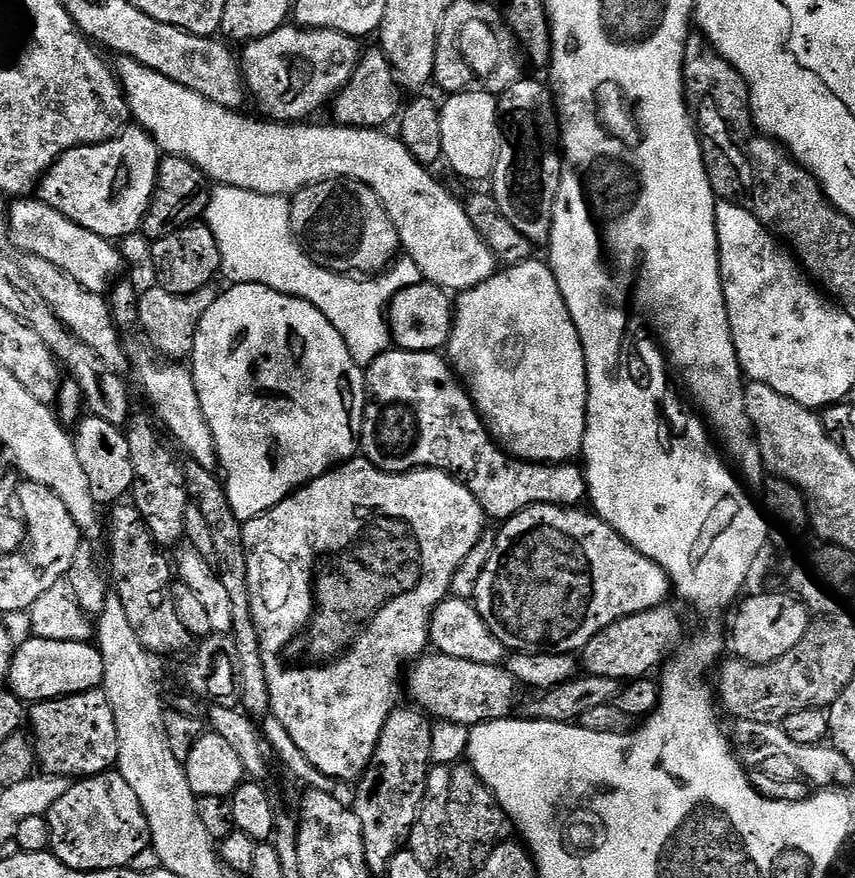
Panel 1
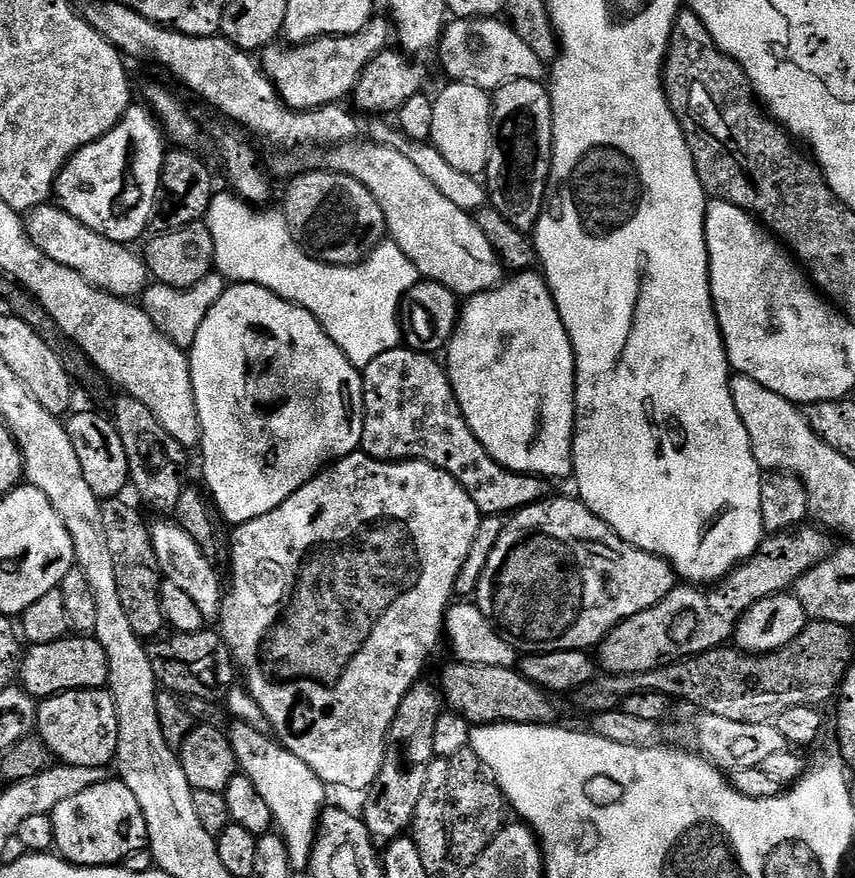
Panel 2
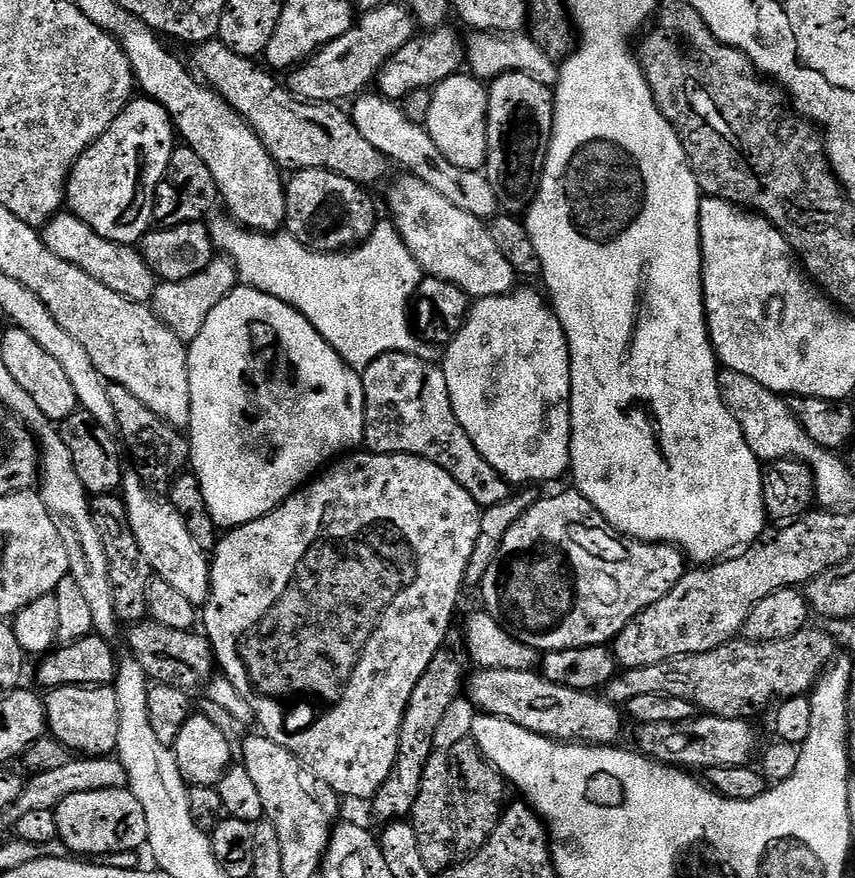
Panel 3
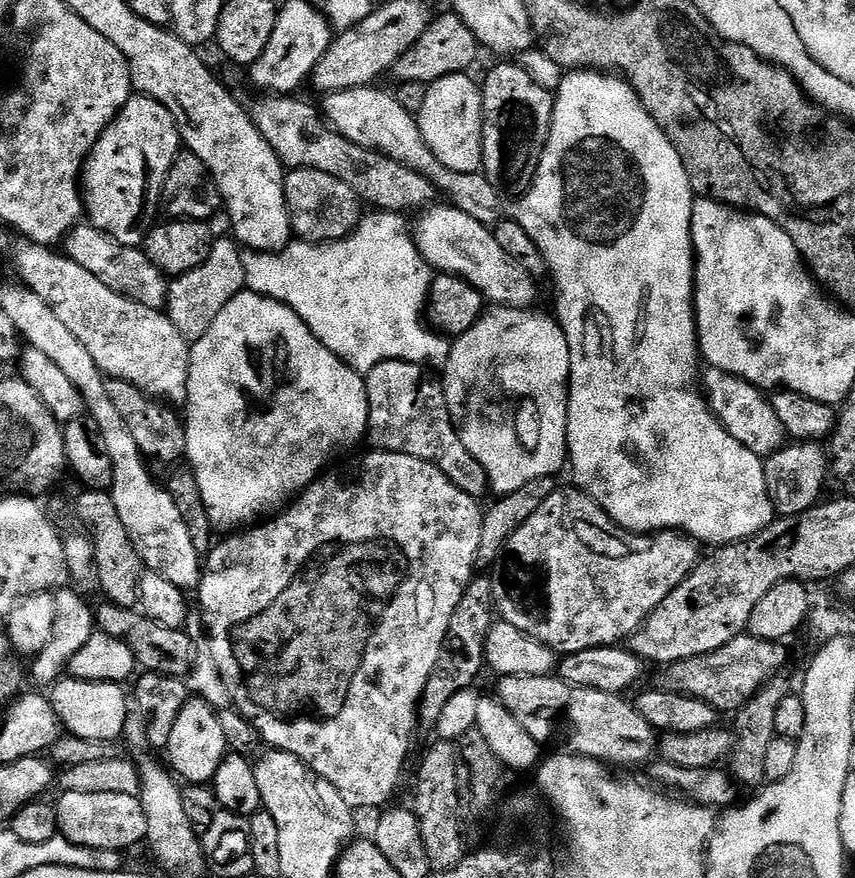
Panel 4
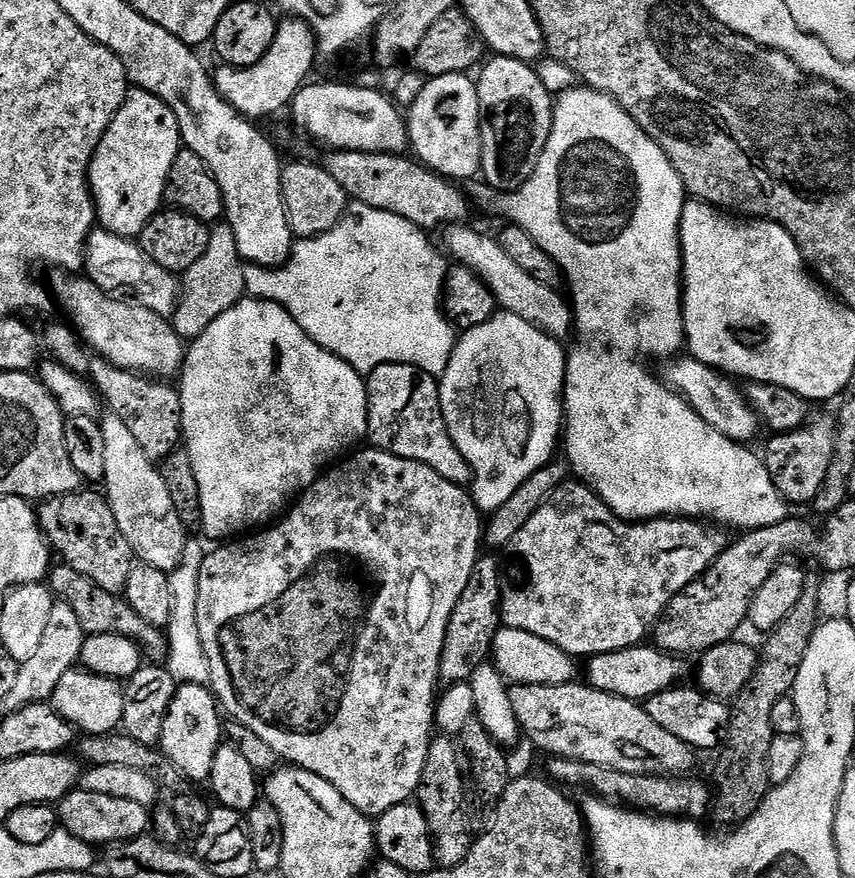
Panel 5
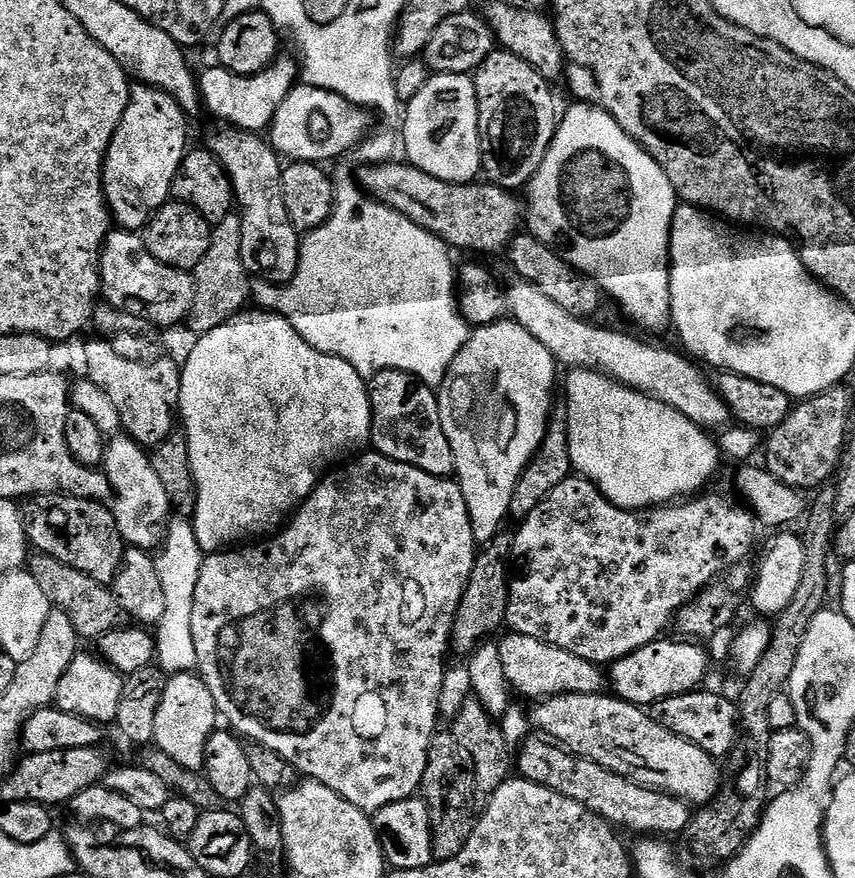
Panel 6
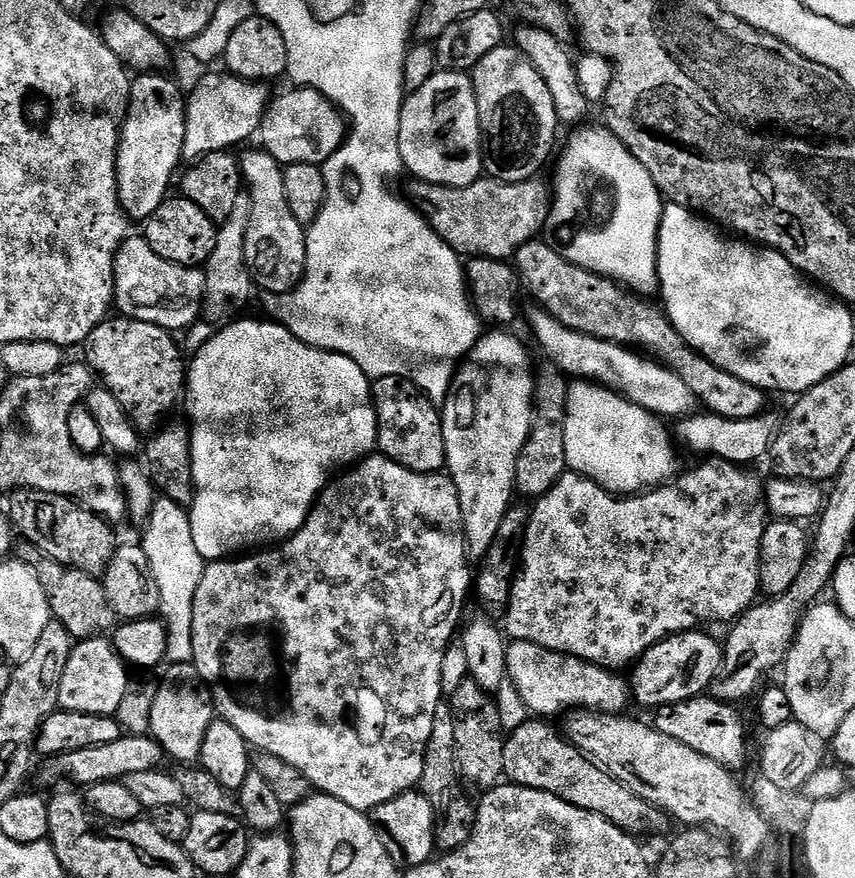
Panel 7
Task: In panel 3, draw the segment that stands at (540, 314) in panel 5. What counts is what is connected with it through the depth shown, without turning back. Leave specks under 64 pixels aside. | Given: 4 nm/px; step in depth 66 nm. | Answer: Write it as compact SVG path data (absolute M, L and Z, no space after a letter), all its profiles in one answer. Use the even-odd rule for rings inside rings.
M400 174L388 192L388 208L392 211L391 223L395 224L398 234L406 242L421 273L458 286L469 298L505 296L517 287L516 271L510 266L510 262L506 262L506 258L502 258L502 250L494 246L489 225L474 214L466 214L466 210L458 210L458 206L452 205L447 198L442 198L442 194L430 190L430 186L426 186L426 182L422 182L417 176Z

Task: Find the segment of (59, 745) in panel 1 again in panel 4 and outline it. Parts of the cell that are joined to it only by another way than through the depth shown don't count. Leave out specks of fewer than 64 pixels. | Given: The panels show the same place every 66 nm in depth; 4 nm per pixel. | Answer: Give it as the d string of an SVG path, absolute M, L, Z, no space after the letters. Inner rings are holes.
M61 678L51 685L50 699L63 731L69 736L90 738L90 742L119 741L130 723L130 696L119 684Z

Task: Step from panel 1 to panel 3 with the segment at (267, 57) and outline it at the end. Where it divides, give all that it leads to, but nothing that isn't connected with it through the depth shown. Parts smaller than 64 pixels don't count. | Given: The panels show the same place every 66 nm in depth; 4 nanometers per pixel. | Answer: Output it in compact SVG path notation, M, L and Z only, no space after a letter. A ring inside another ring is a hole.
M384 2L379 8L365 11L363 15L346 34L317 50L289 75L293 76L286 80L286 84L294 95L301 100L310 100L313 104L351 101L367 89L364 88L367 84L371 85L375 81L385 62L417 35L418 25L403 3Z

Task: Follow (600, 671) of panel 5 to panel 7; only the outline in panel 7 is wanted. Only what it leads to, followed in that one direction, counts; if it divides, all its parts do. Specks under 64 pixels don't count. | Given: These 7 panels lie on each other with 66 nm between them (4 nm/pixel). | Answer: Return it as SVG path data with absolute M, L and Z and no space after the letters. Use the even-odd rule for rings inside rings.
M701 630L667 636L662 642L650 646L635 664L631 665L630 696L644 708L655 710L662 706L674 706L674 702L686 702L695 696L705 695L720 679L720 667L724 665L724 645L718 639L707 636Z

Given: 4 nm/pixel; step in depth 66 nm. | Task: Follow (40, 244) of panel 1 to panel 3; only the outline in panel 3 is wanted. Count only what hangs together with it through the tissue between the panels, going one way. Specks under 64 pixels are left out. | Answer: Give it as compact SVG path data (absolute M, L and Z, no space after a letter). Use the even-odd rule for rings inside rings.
M68 210L61 211L49 220L42 229L42 235L45 246L52 253L58 254L58 258L63 258L65 262L78 266L78 270L86 270L86 274L102 282L102 286L139 304L148 304L151 301L158 281L156 275L150 270L150 266L144 261L139 247L110 242L102 238L102 234L90 230L86 222L82 222Z

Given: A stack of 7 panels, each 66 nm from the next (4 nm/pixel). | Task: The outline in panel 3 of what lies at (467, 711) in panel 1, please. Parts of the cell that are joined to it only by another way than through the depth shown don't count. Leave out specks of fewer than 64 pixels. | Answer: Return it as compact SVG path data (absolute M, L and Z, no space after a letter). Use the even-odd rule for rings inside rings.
M481 668L473 671L466 684L466 699L475 706L477 713L509 720L514 722L514 726L522 726L551 740L612 746L624 732L625 717L617 705L591 692L558 686L536 670L527 672Z

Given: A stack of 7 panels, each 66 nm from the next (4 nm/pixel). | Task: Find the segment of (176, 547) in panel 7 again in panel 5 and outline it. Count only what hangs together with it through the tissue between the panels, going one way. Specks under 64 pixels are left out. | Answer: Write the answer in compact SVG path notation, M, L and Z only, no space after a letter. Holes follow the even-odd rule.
M192 542L185 543L184 557L172 573L170 573L170 590L172 591L172 613L166 629L168 637L168 672L181 684L208 684L210 666L206 662L206 650L202 650L202 638L198 638L198 578L200 567L206 555Z

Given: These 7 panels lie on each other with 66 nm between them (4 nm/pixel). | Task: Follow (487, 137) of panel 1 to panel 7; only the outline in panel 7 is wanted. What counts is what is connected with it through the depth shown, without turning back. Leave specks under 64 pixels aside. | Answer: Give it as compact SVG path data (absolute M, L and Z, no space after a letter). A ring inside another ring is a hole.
M443 70L437 71L434 78L430 78L430 82L426 82L426 86L422 86L422 90L411 93L404 101L404 109L400 115L400 153L402 154L402 162L405 169L410 173L413 172L413 177L416 180L425 180L427 184L437 184L438 186L470 186L475 180L481 179L484 172L484 150L482 147L482 137L480 135L480 115L478 114L478 102L476 95L472 89L471 75L462 72L446 72Z

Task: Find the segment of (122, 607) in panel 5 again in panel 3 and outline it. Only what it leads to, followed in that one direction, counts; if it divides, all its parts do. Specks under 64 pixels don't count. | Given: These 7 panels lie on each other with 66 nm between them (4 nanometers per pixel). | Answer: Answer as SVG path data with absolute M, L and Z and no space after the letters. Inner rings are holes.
M145 618L139 624L131 625L127 632L127 649L142 666L142 670L146 670L149 681L166 686L178 686L185 690L200 687L203 689L217 671L218 665L212 652L212 643L199 631L170 630L170 626L162 626L157 620Z

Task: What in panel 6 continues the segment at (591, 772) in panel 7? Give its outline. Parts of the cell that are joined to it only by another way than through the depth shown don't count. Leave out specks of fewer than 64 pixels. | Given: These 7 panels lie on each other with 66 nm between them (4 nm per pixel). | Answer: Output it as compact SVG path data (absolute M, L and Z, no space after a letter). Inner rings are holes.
M540 734L529 735L520 745L514 760L514 768L523 779L546 786L566 798L574 798L586 810L607 820L617 830L625 828L628 832L637 832L640 838L679 837L693 818L694 812L685 800L679 800L665 792L655 792L628 780L625 776L614 774L598 762L590 762L581 756L575 756L567 748L545 738Z

